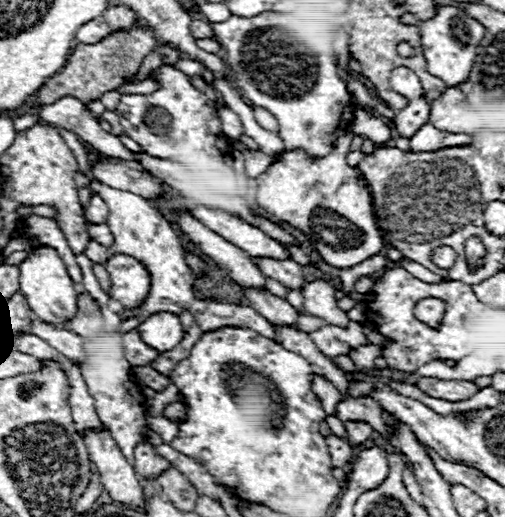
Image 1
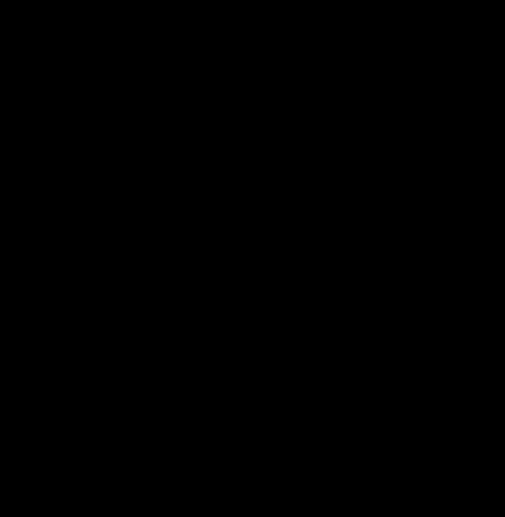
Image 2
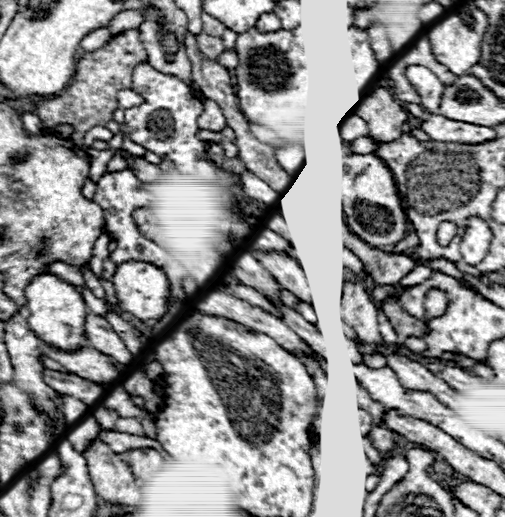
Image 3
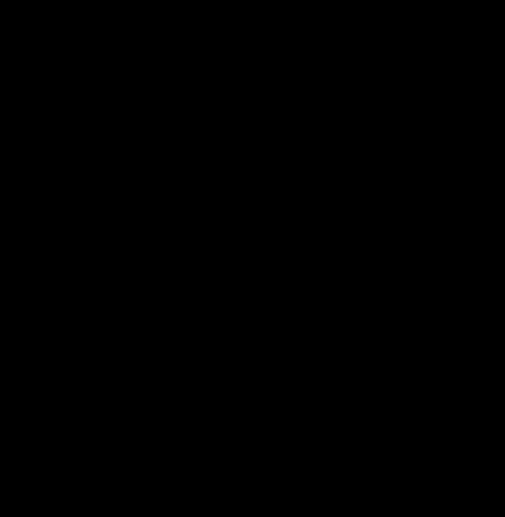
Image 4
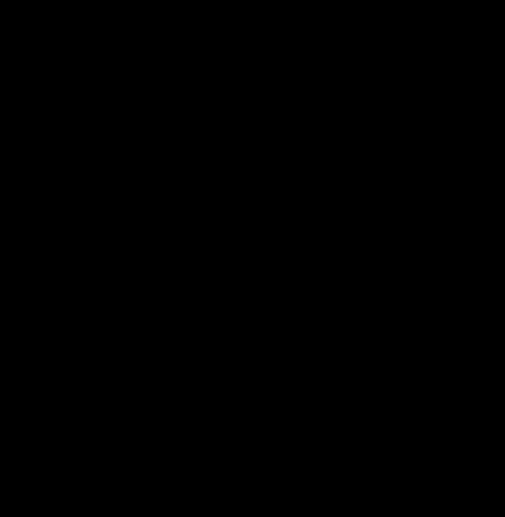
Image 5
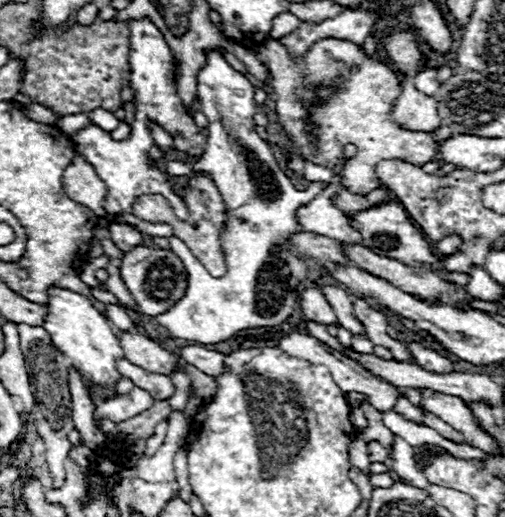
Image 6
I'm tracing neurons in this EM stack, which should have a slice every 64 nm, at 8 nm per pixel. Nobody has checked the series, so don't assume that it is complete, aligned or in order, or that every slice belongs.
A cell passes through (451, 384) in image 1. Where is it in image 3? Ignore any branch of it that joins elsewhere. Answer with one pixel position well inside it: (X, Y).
(465, 383)

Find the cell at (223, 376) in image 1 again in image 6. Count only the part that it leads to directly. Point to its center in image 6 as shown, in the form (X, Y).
(271, 453)

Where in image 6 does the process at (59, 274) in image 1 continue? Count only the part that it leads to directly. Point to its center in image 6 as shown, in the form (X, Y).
(84, 334)

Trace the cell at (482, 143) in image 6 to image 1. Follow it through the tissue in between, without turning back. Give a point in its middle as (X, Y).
(427, 139)

